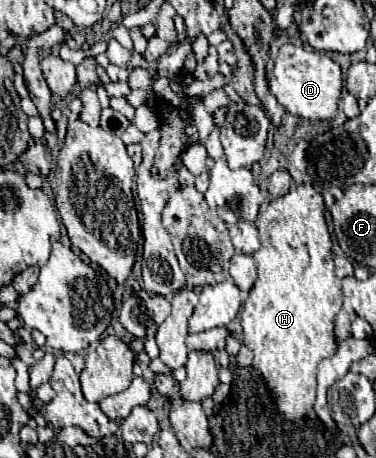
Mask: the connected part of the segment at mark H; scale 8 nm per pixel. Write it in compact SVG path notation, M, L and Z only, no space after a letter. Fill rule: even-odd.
M297 185L287 195L273 199L257 219L261 249L253 255L257 261L257 281L241 307L243 345L247 345L255 359L253 367L267 381L275 397L275 409L285 419L301 419L313 413L317 365L337 353L337 339L333 335L335 317L341 311L341 279L333 273L331 235L325 223L325 203L313 185Z

